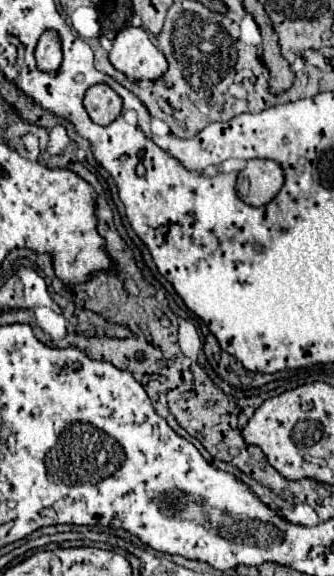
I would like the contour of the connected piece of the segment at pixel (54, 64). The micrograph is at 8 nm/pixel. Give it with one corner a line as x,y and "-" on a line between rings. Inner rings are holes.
46,30
36,46
36,62
44,72
54,72
62,64
62,42
56,30

